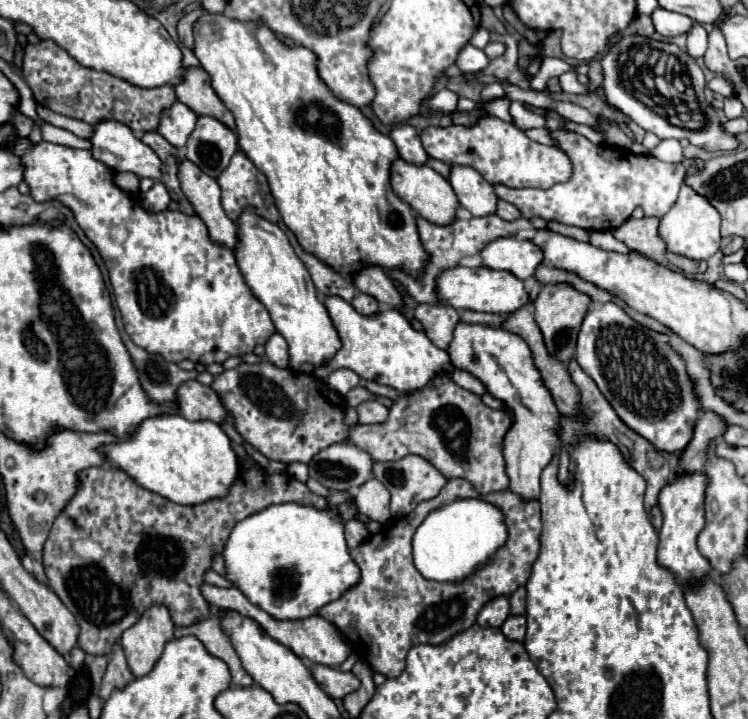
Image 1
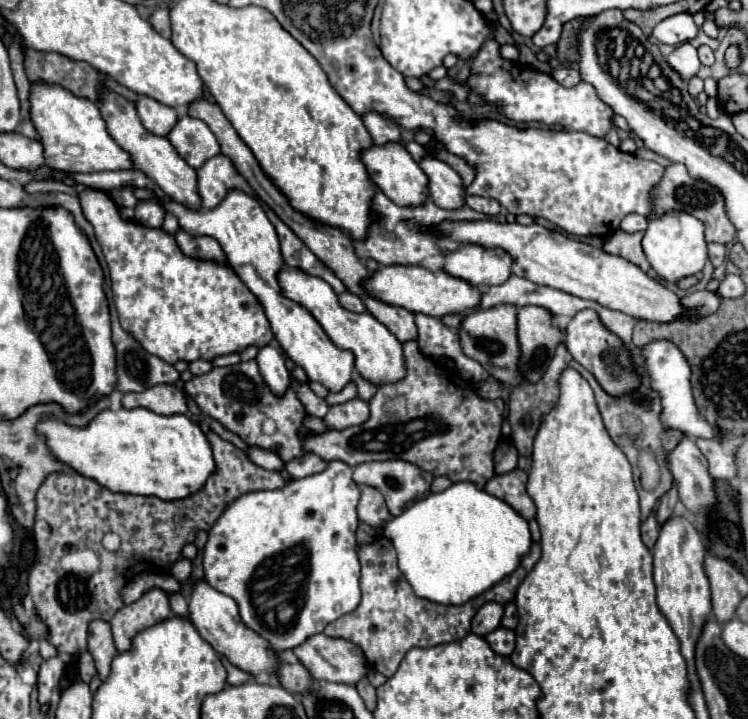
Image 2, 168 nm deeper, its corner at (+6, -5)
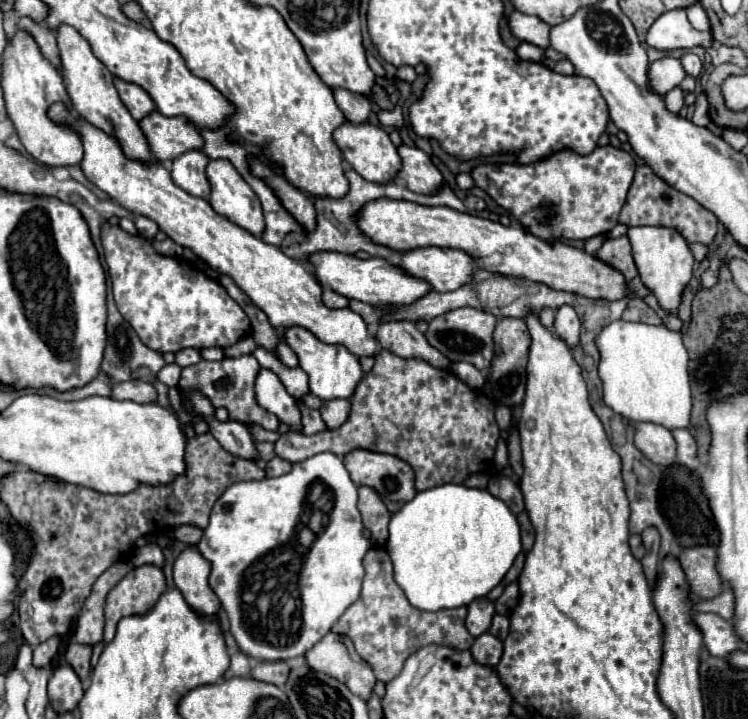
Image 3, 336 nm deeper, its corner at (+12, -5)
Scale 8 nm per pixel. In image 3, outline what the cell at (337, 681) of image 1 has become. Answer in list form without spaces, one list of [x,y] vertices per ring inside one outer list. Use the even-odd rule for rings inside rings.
[[[256,662],[250,676],[260,682],[270,682],[280,688],[284,688],[284,682],[288,680],[290,668],[286,662]]]

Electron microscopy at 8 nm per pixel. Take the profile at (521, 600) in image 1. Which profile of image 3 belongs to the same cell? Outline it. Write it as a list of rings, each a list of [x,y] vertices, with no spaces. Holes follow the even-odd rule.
[[[496,614],[492,620],[492,626],[490,626],[490,632],[494,636],[498,636],[500,640],[504,640],[508,636],[508,630],[510,630],[510,620],[504,618],[502,614]]]

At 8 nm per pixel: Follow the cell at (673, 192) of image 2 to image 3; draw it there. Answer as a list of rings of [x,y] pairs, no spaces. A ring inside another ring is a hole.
[[[646,164],[636,168],[634,182],[630,186],[626,204],[618,220],[626,226],[670,226],[676,228],[688,242],[702,242],[702,244],[712,244],[718,232],[718,218],[710,210],[700,206],[694,198],[688,198],[688,194],[680,194],[680,190],[676,190],[674,186],[668,186]]]

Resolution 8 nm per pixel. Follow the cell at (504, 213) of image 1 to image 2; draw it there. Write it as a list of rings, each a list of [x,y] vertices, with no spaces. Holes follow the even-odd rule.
[[[468,196],[466,206],[470,206],[476,212],[482,212],[486,216],[498,216],[500,214],[500,204],[492,198],[482,198],[482,196]]]

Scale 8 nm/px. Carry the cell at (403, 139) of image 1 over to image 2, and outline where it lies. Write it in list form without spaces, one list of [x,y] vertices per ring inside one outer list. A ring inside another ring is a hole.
[[[366,112],[366,114],[362,114],[362,120],[364,120],[364,126],[370,132],[374,144],[400,142],[400,128],[394,120],[388,120],[378,112]]]

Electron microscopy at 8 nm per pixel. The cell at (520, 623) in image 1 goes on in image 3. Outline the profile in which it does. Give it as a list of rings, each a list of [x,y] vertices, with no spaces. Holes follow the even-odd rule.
[[[486,632],[482,636],[478,636],[472,644],[472,656],[476,662],[480,664],[488,664],[488,666],[496,666],[502,658],[502,640],[496,638],[494,634]]]

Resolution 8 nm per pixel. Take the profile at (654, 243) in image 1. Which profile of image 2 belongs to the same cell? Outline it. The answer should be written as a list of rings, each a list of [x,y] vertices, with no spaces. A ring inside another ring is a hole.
[[[618,230],[618,232],[614,232],[614,234],[610,236],[610,240],[604,244],[604,252],[608,252],[608,254],[616,254],[616,256],[622,256],[622,258],[626,258],[628,262],[636,264],[640,270],[648,272],[650,264],[648,264],[644,252],[642,252],[640,242],[642,242],[642,232],[626,234],[626,232]]]

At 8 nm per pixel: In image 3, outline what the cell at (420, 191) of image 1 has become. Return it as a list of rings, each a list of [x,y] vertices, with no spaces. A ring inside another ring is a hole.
[[[346,122],[342,126],[336,128],[334,132],[334,142],[338,144],[338,148],[342,150],[342,156],[344,160],[366,180],[370,182],[392,182],[392,178],[398,176],[400,172],[400,166],[402,166],[402,160],[398,156],[398,150],[396,146],[392,144],[390,136],[378,128],[378,126],[372,126],[372,124],[360,124],[360,126],[354,126],[352,122]]]

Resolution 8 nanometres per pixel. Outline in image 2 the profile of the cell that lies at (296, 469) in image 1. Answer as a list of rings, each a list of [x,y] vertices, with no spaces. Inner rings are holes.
[[[250,446],[246,450],[246,456],[250,458],[250,462],[254,462],[256,466],[266,468],[266,470],[282,470],[284,468],[284,462],[280,460],[280,456],[276,456],[270,450],[264,450],[260,446]]]

